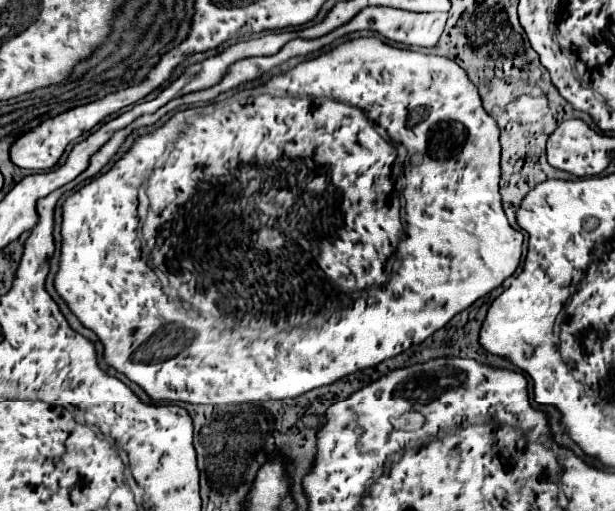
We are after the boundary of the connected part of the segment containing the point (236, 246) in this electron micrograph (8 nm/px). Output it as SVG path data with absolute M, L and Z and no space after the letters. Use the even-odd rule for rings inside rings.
M359 37L359 39L347 41L347 43L343 43L343 45L335 47L335 49L331 49L331 51L319 55L317 59L311 59L311 61L305 61L305 63L297 65L293 71L287 71L287 73L283 73L283 75L273 77L267 85L261 85L257 88L255 87L243 91L243 101L237 97L237 99L229 99L229 101L225 101L225 103L207 105L205 109L177 111L175 117L173 117L167 125L163 125L163 127L157 129L155 133L149 133L149 135L141 137L141 139L125 153L125 157L119 159L119 161L113 165L111 171L99 175L97 179L93 179L93 183L85 185L81 191L77 191L75 195L71 195L71 197L63 203L61 269L59 269L59 273L57 273L55 287L57 287L57 291L61 293L61 297L67 301L67 305L71 307L71 311L77 315L77 319L79 319L85 327L89 327L91 331L97 333L97 337L99 337L101 343L105 345L105 359L107 359L107 363L109 363L111 367L119 369L121 373L125 373L131 381L139 383L139 385L147 391L147 395L149 395L151 399L155 399L155 401L163 401L163 399L165 399L165 401L185 401L185 403L195 403L195 405L227 405L227 403L247 403L247 401L267 401L267 399L299 397L299 395L303 395L303 393L307 393L307 391L311 391L311 389L315 389L315 387L329 385L329 383L333 383L333 381L337 381L337 379L341 379L341 377L345 377L345 375L351 375L351 373L355 373L355 371L359 371L359 369L375 367L377 363L381 363L381 361L385 361L385 359L389 359L389 357L399 355L401 351L409 349L411 345L425 341L425 339L427 339L429 335L433 335L437 329L445 327L457 313L461 313L461 311L467 309L471 303L475 303L479 297L483 297L483 295L487 295L489 291L493 291L495 287L499 287L509 275L515 273L515 269L517 269L519 263L521 263L523 235L521 235L519 231L515 231L515 229L507 223L507 217L505 217L503 207L501 207L501 194L499 191L499 183L501 181L500 134L501 132L499 127L497 127L497 123L495 123L495 119L489 117L489 113L487 113L487 111L483 109L483 105L481 105L481 97L479 97L479 93L477 93L477 87L469 81L467 73L465 73L457 63L453 63L451 59L447 59L447 57L437 57L437 55L427 55L427 53L417 53L417 51L409 51L409 49L397 49L397 47L391 47L391 45L387 45L387 43L383 43L383 41L375 39L375 37ZM373 123L377 123L377 125L385 131L385 135L387 135L391 141L393 141L393 139L395 139L395 141L399 139L399 143L407 149L407 161L403 163L407 187L405 187L405 179L401 177L401 173L399 173L399 169L397 169L397 151L395 151L395 147L393 147L385 137L381 137L381 135L375 131ZM169 143L173 143L173 151L169 153L167 163L165 163L163 167L157 167L157 169L155 169L155 161L163 155L163 151L167 149ZM143 183L147 183L147 195L149 195L149 199L151 199L151 205L149 205L149 215L147 215L147 219L143 219L143 225L141 225L141 231L139 231L139 215L137 215L139 197L137 197L137 195L139 195L139 191L143 189ZM401 191L403 191L403 195L405 195L405 231L403 231L403 237L401 237L401 229L403 229L403 227L401 227L401 219L399 219L399 209L401 209L399 195L401 195ZM139 237L143 239L143 251L149 255L149 259L153 261L155 269L165 275L169 287L181 291L181 299L185 299L185 301L181 301L181 299L175 297L175 295L165 295L157 271L151 267L151 261L149 261L147 257L143 257L143 253L141 253L141 241L139 241ZM319 243L331 243L331 287L327 287L327 283L323 283L323 271L319 271L319 259L313 259L313 249L319 249ZM397 245L399 245L399 261L401 261L401 265L399 265L399 271L395 271L395 275L391 275L391 279L389 279L389 273L391 273L393 261L395 261L395 253L397 253ZM323 291L331 291L331 311L337 311L337 313L331 315L331 317L327 317L327 319L323 319L323 323L321 323L321 321L319 321L319 307L315 307L315 299L319 299L319 295L323 295ZM273 309L275 309L275 311L281 309L281 319L279 319L279 323L283 325L283 327L281 327L283 331L279 331L279 333L275 333L273 337L267 339L267 315L273 315L273 317L275 317L275 311L273 311Z

